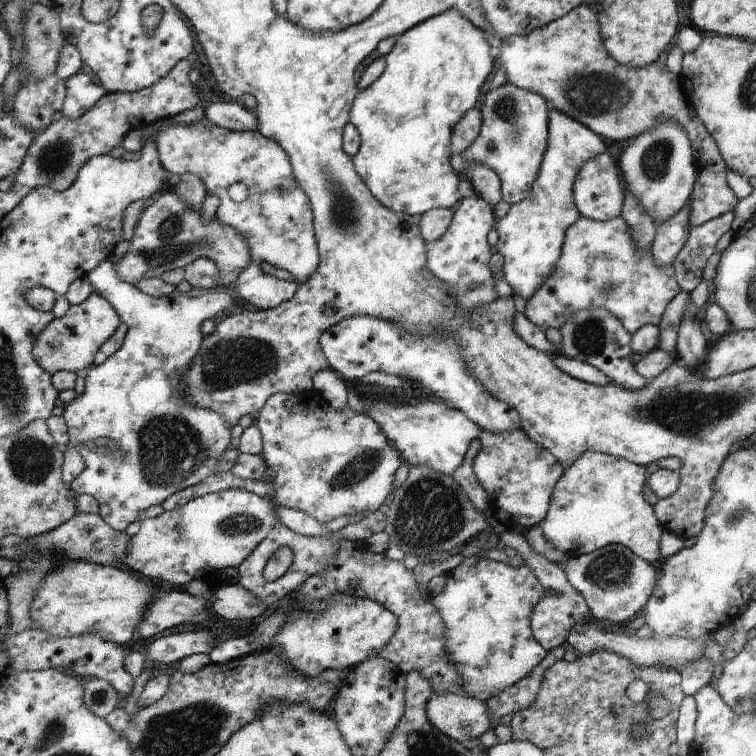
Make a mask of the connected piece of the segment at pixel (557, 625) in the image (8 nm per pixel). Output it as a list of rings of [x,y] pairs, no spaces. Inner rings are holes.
[[[506,531],[498,534],[498,538],[502,538],[506,546],[514,547],[518,556],[524,556],[526,558],[525,565],[530,567],[531,572],[534,573],[540,584],[550,590],[550,594],[542,597],[541,601],[538,601],[532,609],[531,629],[536,642],[544,650],[553,652],[555,649],[560,649],[561,644],[564,644],[569,637],[569,632],[574,625],[594,620],[594,616],[585,603],[584,597],[568,582],[564,571],[559,566],[546,560],[546,557],[542,555],[534,554],[531,551],[531,546],[522,535]]]

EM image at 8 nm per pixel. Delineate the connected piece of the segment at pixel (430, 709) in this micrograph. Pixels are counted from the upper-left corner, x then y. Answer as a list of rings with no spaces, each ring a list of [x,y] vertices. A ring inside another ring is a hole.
[[[460,692],[432,693],[426,705],[428,720],[448,738],[466,744],[492,730],[491,714],[483,700]]]

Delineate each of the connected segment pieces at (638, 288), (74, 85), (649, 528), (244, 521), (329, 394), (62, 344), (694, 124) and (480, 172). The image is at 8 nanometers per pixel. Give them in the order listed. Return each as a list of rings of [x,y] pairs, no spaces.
[[[618,216],[607,221],[593,221],[580,217],[566,229],[560,258],[534,294],[526,301],[523,315],[544,332],[560,330],[578,311],[604,308],[612,313],[632,335],[638,335],[647,325],[657,325],[669,302],[681,291],[676,282],[673,265],[657,267],[651,251],[637,251],[626,221]]]
[[[86,70],[65,80],[66,98],[61,108],[64,117],[77,119],[98,102],[107,90]]]
[[[583,452],[572,466],[565,469],[553,488],[546,518],[539,524],[540,530],[551,540],[555,549],[572,557],[585,555],[608,545],[624,545],[640,558],[658,563],[662,557],[660,539],[664,530],[654,514],[654,507],[642,495],[647,475],[645,465],[637,465],[606,453]]]
[[[246,489],[208,493],[177,509],[165,511],[160,516],[141,518],[140,530],[131,536],[129,551],[123,556],[122,562],[138,576],[148,576],[152,580],[161,578],[172,586],[187,586],[198,570],[211,568],[212,573],[215,573],[222,569],[237,569],[265,540],[277,522],[274,502],[268,497],[248,492]]]
[[[330,368],[316,372],[313,376],[313,388],[314,392],[335,409],[348,406],[347,382],[335,370]]]
[[[97,292],[92,293],[83,303],[70,305],[62,318],[55,318],[35,338],[32,356],[36,364],[48,374],[60,371],[80,372],[94,362],[94,355],[116,329],[123,328],[114,307]]]
[[[587,4],[573,8],[558,20],[525,35],[512,35],[502,39],[503,46],[494,51],[496,67],[502,67],[507,80],[516,86],[541,94],[554,109],[565,112],[578,119],[583,125],[603,137],[608,143],[624,142],[628,138],[655,129],[661,123],[674,122],[682,126],[688,135],[693,150],[694,164],[698,169],[691,199],[689,200],[690,229],[703,225],[709,220],[718,218],[740,201],[732,192],[726,180],[727,166],[718,150],[715,140],[710,136],[702,121],[698,118],[694,107],[688,100],[681,85],[681,77],[670,72],[663,60],[654,61],[642,68],[633,69],[615,61],[603,45],[597,14]]]
[[[452,154],[450,162],[458,175],[465,175],[471,182],[473,194],[478,198],[485,200],[491,206],[503,200],[501,180],[494,170],[484,165],[469,165],[461,154]]]

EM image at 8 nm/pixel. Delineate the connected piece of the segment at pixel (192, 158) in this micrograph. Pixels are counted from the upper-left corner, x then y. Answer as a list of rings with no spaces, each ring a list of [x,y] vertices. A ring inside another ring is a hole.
[[[204,117],[200,122],[187,125],[186,123],[170,123],[153,129],[150,125],[142,126],[142,142],[152,141],[157,149],[160,164],[169,174],[183,175],[192,173],[200,177],[208,193],[220,198],[215,219],[225,225],[233,226],[250,245],[250,264],[235,280],[238,294],[257,309],[273,309],[283,302],[288,302],[300,285],[306,284],[318,268],[320,257],[313,227],[313,212],[306,193],[300,188],[295,179],[290,159],[284,149],[272,139],[256,131],[231,131],[216,126]],[[236,182],[242,182],[248,188],[248,197],[241,202],[234,201],[228,195],[228,188]],[[262,266],[274,266],[278,270],[286,270],[292,274],[292,280],[281,280],[266,274]]]

